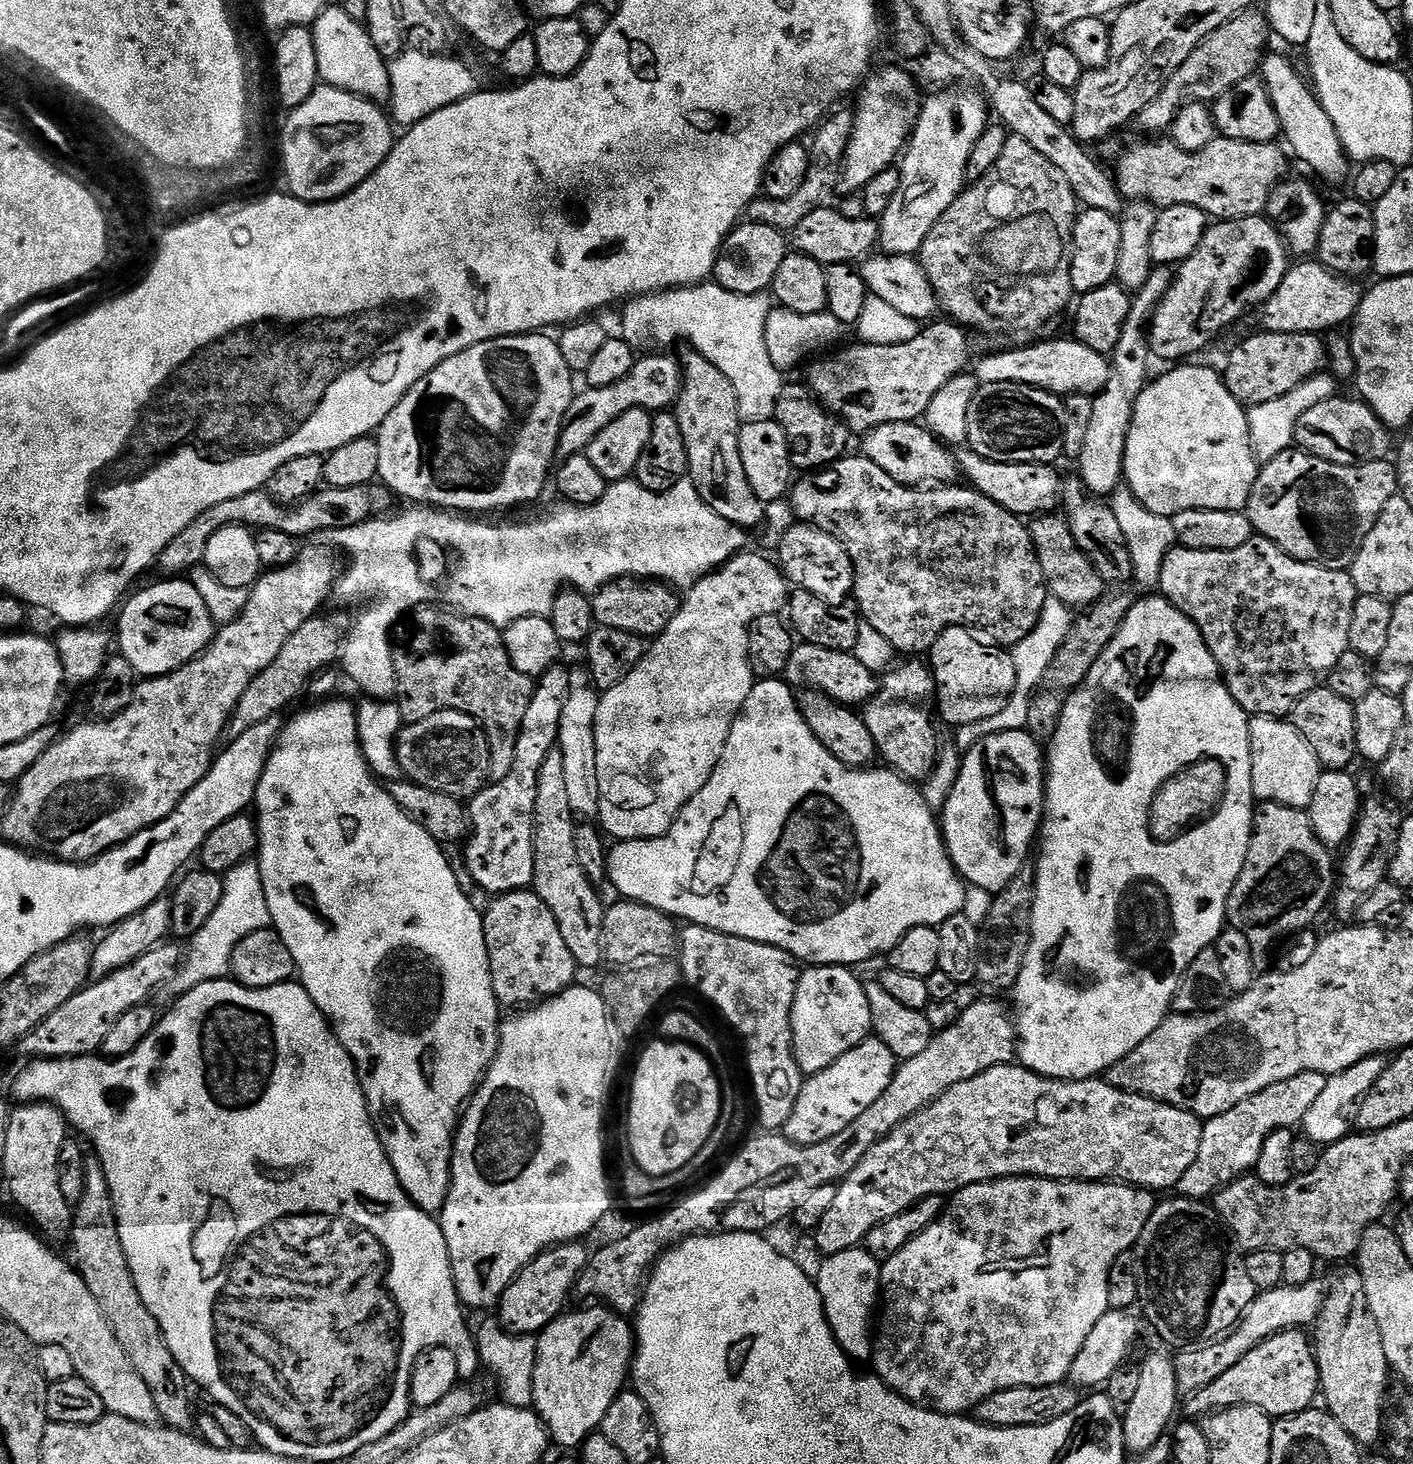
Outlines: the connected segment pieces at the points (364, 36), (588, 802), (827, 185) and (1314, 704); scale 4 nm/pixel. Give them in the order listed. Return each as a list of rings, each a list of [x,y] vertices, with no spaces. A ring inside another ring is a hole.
[[[329,6],[312,21],[314,50],[318,54],[318,74],[325,85],[341,88],[367,100],[388,102],[392,99],[392,79],[388,73],[389,61],[374,46],[367,27],[361,21],[350,18],[346,10]]]
[[[583,667],[570,672],[570,698],[562,706],[558,751],[562,754],[564,780],[570,801],[570,810],[576,818],[596,818],[600,814],[600,791],[598,790],[598,750],[594,738],[596,715],[601,693],[590,683]]]
[[[851,107],[837,110],[835,109],[813,133],[814,140],[809,147],[810,170],[807,171],[806,182],[788,199],[770,199],[762,196],[753,200],[746,213],[749,221],[774,226],[783,232],[791,232],[807,214],[825,207],[831,201],[829,199],[832,194],[834,196],[839,189],[841,164],[845,158],[846,146],[849,144],[855,120],[855,111]]]
[[[1326,686],[1315,688],[1297,702],[1291,710],[1290,722],[1310,742],[1310,750],[1318,758],[1321,769],[1348,770],[1358,760],[1358,730],[1356,729],[1356,705],[1353,701],[1334,694]]]

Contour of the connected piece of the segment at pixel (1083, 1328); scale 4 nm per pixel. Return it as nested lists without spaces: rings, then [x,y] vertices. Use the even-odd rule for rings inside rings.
[[[1010,1176],[1007,1180],[987,1180],[971,1184],[951,1193],[943,1214],[918,1238],[906,1242],[894,1258],[883,1261],[880,1266],[880,1290],[882,1307],[878,1312],[878,1327],[874,1332],[871,1367],[887,1388],[893,1388],[912,1404],[944,1412],[947,1416],[971,1413],[990,1394],[998,1390],[1010,1390],[1014,1386],[1050,1386],[1068,1380],[1070,1366],[1078,1358],[1078,1350],[1086,1342],[1090,1330],[1102,1314],[1110,1311],[1110,1270],[1124,1252],[1137,1247],[1142,1230],[1156,1208],[1157,1197],[1147,1188],[1119,1182],[1089,1182],[1086,1180],[1044,1180],[1040,1176]]]

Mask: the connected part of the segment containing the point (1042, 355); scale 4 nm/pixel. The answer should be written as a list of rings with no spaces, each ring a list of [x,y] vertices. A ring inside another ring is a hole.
[[[1075,338],[1044,340],[1024,348],[998,352],[982,359],[974,369],[974,375],[981,385],[1020,384],[1034,385],[1059,396],[1095,396],[1109,381],[1111,361],[1096,350],[1076,341]]]

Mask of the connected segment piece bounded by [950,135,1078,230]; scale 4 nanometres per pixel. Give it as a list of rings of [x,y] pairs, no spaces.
[[[1009,135],[1006,150],[1002,150],[1002,158],[994,162],[994,166],[971,186],[965,187],[950,206],[951,212],[988,212],[1000,218],[1000,225],[1012,220],[1024,220],[1028,216],[1047,216],[1055,220],[1061,229],[1071,230],[1076,224],[1078,201],[1076,191],[1066,182],[1066,174],[1050,162],[1050,158],[1042,158],[1030,142],[1022,142],[1022,138]]]

